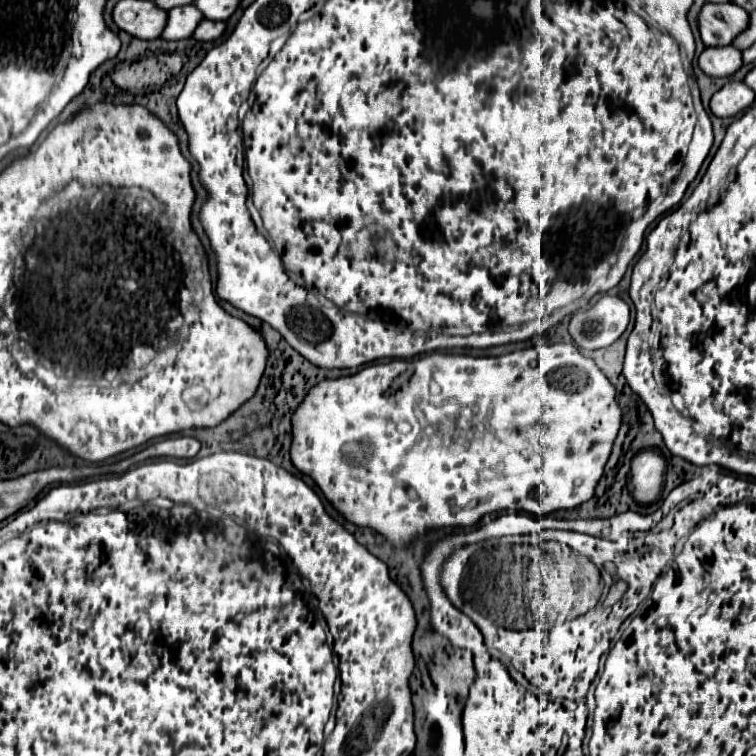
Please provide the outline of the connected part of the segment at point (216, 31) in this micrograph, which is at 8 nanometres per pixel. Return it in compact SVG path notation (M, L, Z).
M202 20L202 24L198 24L198 28L196 28L196 32L194 32L194 38L196 38L196 40L210 42L210 40L216 40L216 38L220 38L224 30L226 30L226 22Z

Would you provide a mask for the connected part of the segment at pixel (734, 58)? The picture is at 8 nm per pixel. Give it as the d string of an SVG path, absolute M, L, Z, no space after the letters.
M716 46L716 48L706 48L698 64L704 74L712 78L722 78L722 76L732 76L736 70L742 66L742 52L738 48L730 46Z

